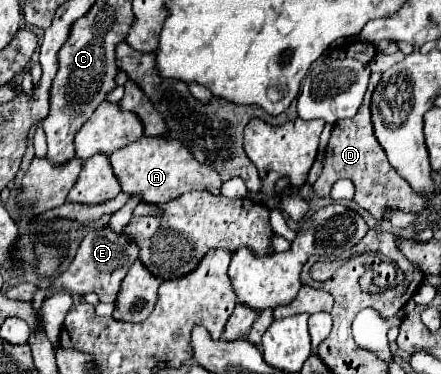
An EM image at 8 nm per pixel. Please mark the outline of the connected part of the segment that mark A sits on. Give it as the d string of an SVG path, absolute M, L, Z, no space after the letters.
M141 136L139 140L129 144L129 148L121 148L121 152L113 152L113 156L109 156L109 162L113 174L121 184L121 192L129 196L141 196L141 202L149 202L149 204L167 204L173 198L179 198L181 194L203 190L205 186L221 188L223 184L221 176L213 168L199 164L193 158L193 154L173 138Z

